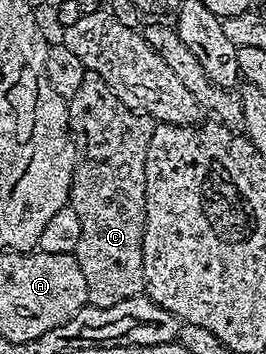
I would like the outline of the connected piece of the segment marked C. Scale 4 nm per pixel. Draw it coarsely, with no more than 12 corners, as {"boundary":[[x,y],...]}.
{"boundary":[[86,71],[66,107],[87,303],[146,289],[152,120]]}

